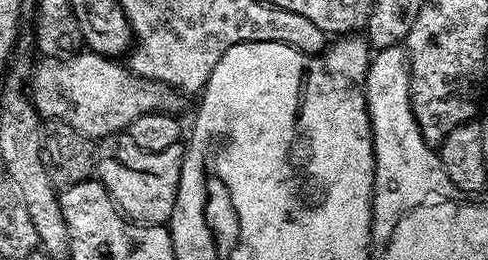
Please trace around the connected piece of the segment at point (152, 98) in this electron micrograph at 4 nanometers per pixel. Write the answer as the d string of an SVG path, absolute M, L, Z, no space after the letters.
M83 52L75 58L47 58L39 63L28 78L28 93L35 110L43 119L72 124L76 132L92 140L129 131L136 116L157 110L177 111L179 95L171 87L140 78L103 54Z

